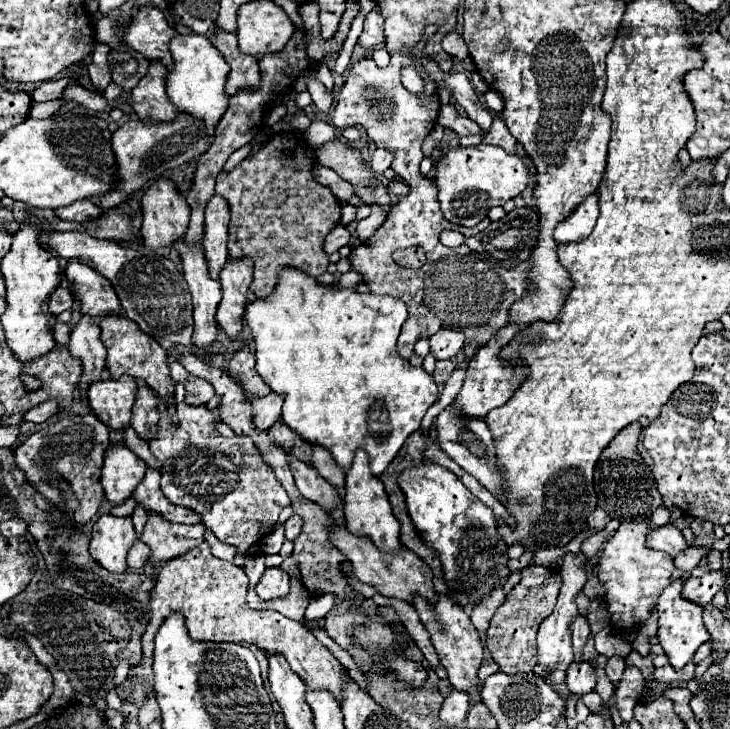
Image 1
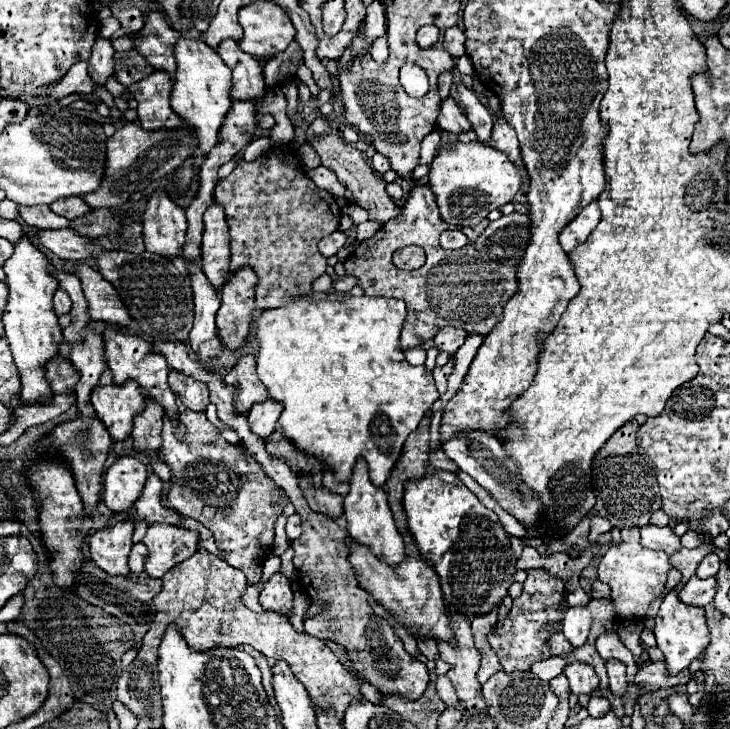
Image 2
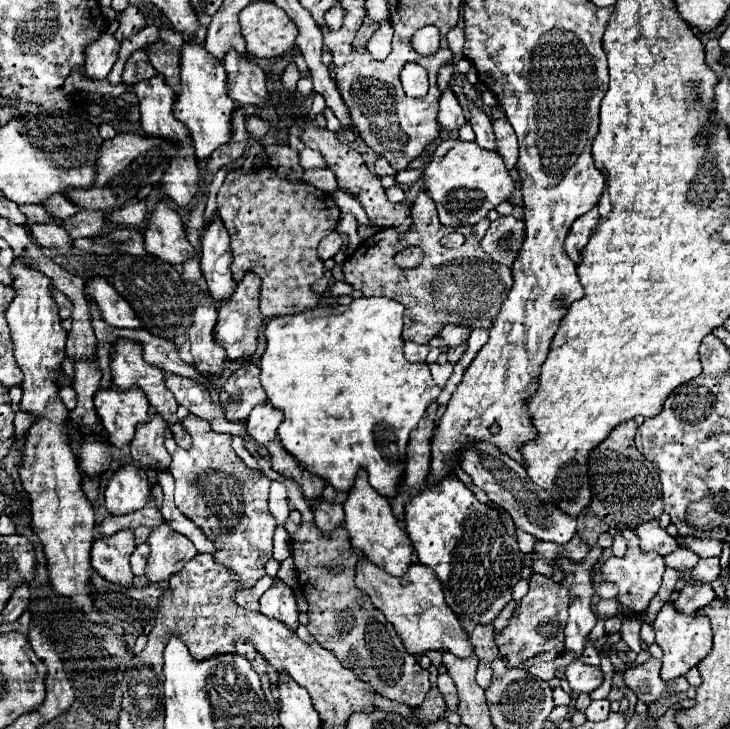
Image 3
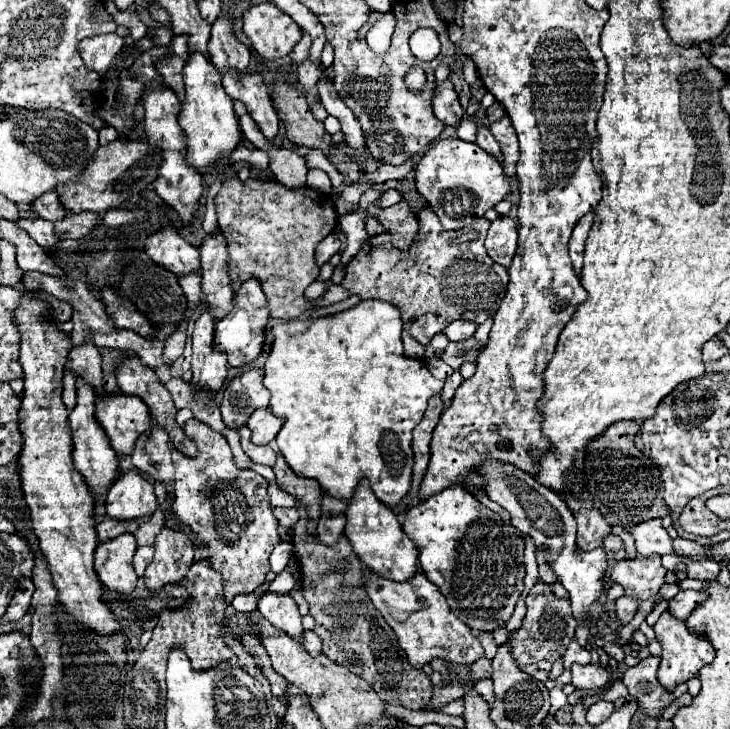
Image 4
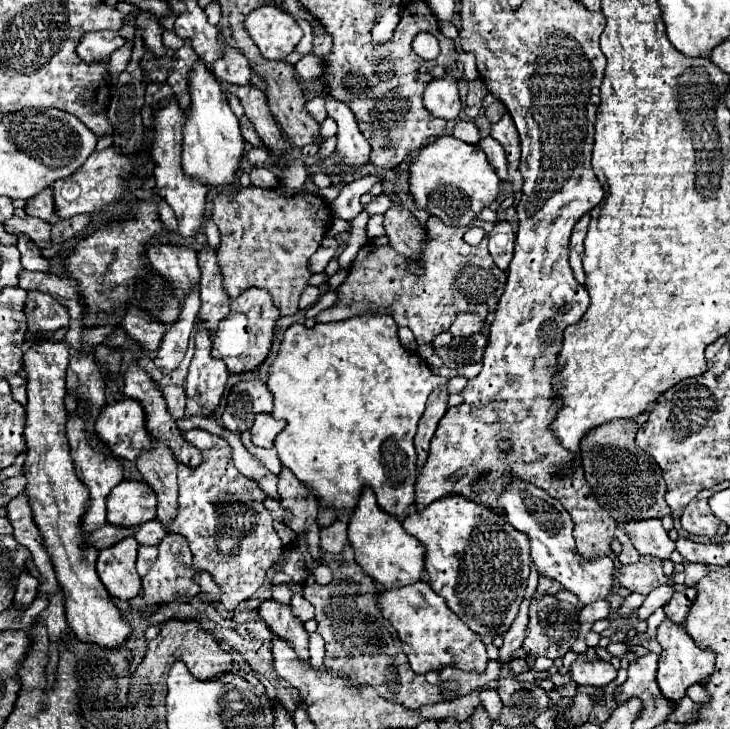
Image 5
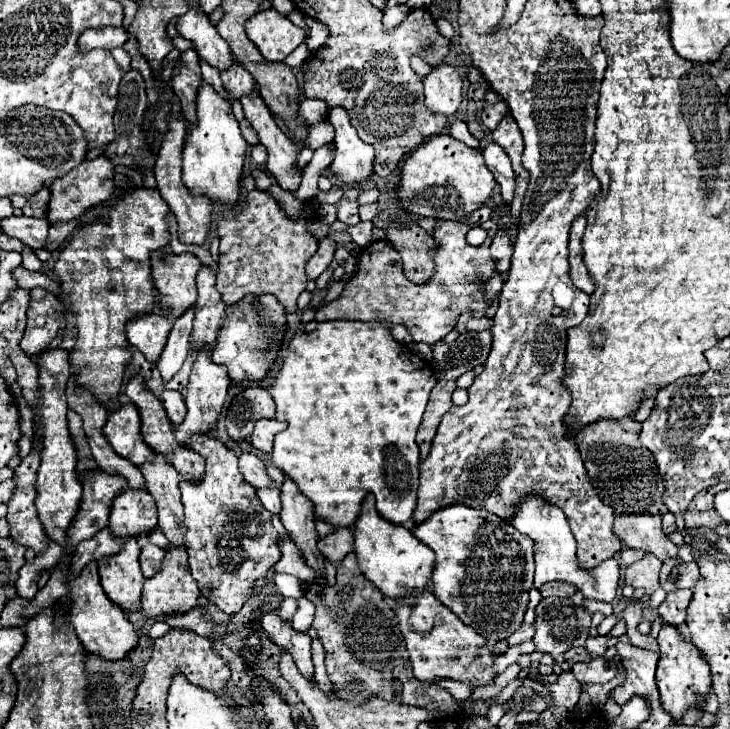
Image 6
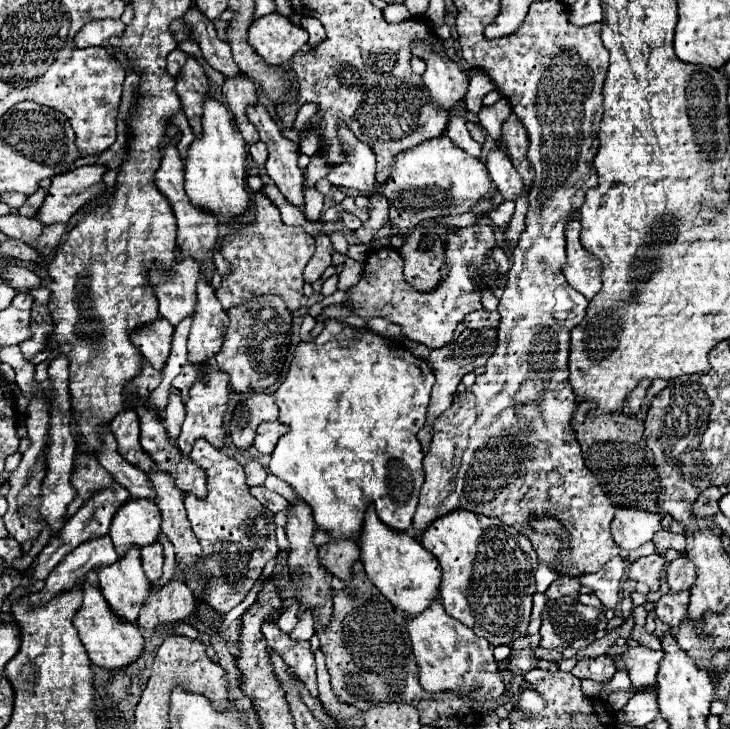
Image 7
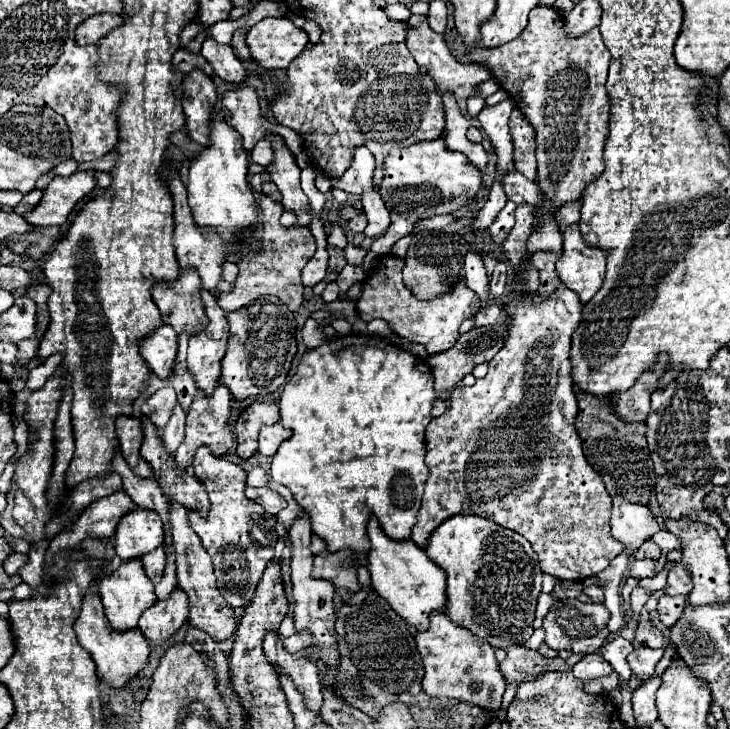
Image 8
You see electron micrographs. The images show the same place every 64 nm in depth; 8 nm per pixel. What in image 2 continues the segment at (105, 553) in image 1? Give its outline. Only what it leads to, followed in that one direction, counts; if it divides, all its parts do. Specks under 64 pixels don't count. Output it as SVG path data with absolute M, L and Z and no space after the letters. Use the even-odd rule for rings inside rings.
M120 522L94 532L88 540L90 560L110 576L128 576L128 554L132 550L132 522Z

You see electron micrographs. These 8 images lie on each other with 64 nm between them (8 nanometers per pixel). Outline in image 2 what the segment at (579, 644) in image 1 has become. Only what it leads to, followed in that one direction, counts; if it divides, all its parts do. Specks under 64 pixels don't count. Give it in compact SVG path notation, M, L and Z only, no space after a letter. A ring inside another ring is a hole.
M574 606L574 608L568 608L568 612L564 614L562 632L574 648L580 648L586 642L588 632L590 632L590 628L588 628L590 622L592 622L592 618L588 612L588 606Z

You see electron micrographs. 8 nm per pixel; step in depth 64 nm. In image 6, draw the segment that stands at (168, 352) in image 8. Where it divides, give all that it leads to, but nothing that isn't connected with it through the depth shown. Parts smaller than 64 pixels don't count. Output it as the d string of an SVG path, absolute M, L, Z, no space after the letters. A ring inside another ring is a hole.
M144 314L126 324L128 342L136 346L148 362L158 362L170 330L172 322L168 322L168 318L162 314Z

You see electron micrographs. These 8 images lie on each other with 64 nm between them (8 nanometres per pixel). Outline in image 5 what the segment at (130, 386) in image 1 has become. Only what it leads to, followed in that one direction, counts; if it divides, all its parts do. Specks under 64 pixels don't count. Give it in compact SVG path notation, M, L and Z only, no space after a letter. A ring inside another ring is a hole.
M122 400L110 404L96 422L96 434L112 450L116 458L136 460L142 450L152 450L154 442L144 432L144 412L136 400Z

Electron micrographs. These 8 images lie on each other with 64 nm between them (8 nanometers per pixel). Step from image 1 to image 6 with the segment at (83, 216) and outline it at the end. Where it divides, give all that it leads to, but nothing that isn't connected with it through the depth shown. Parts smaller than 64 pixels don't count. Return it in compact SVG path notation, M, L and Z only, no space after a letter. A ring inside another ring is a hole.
M40 188L40 192L36 192L34 196L28 198L26 206L22 208L22 214L24 216L34 216L34 218L44 218L48 200L50 200L50 190L48 188Z

